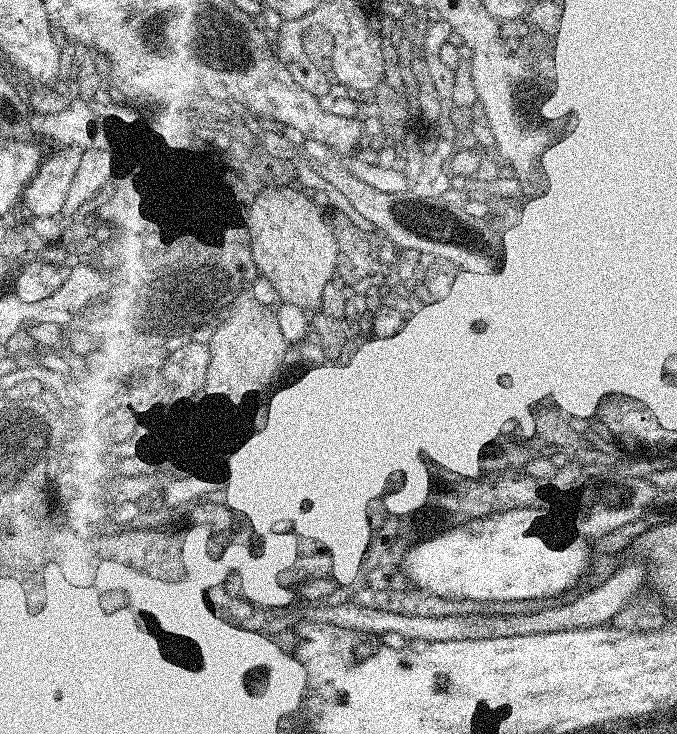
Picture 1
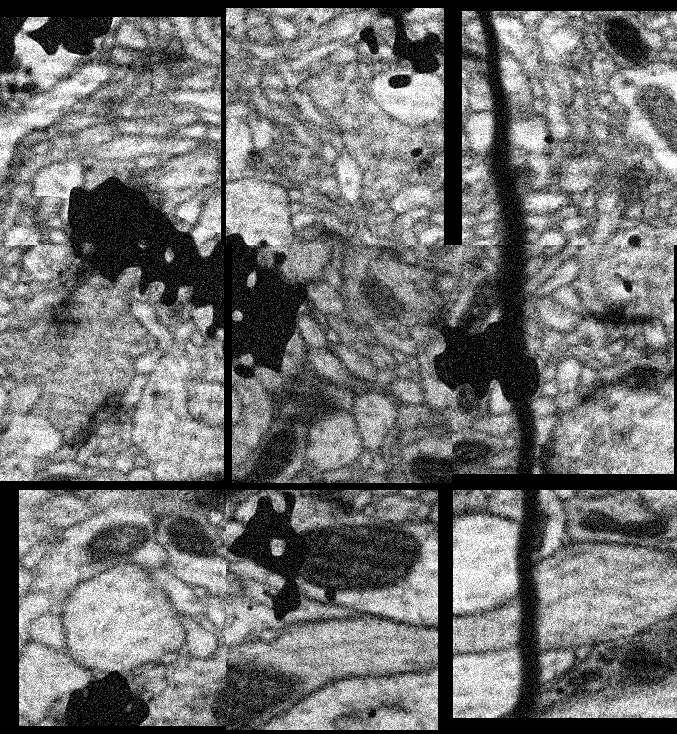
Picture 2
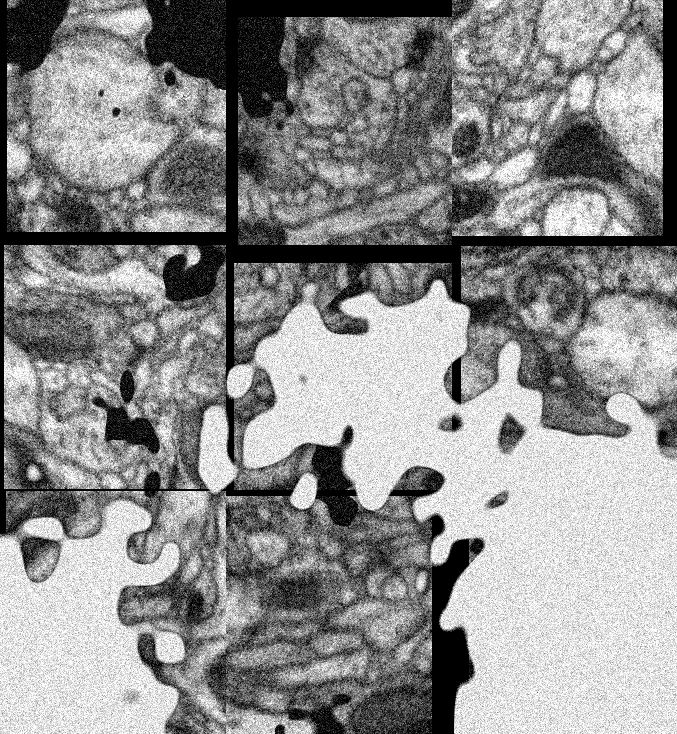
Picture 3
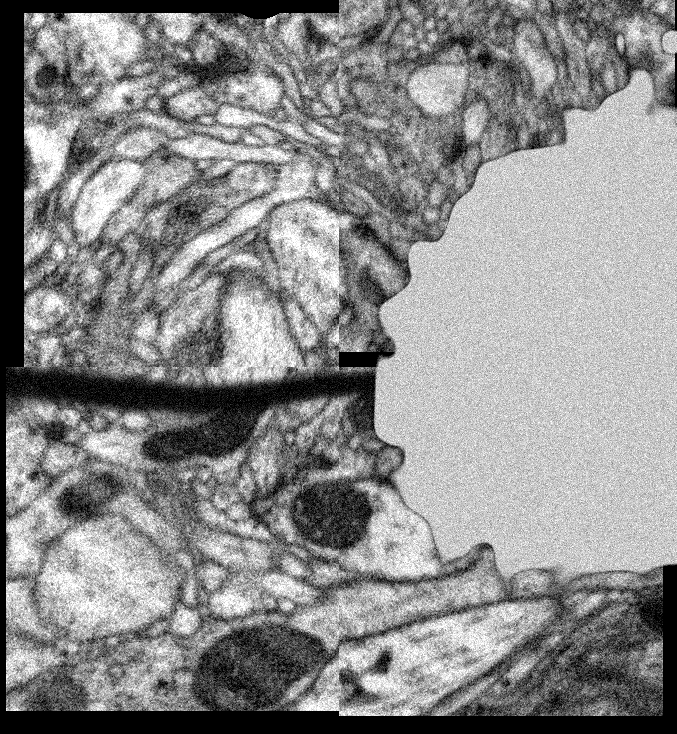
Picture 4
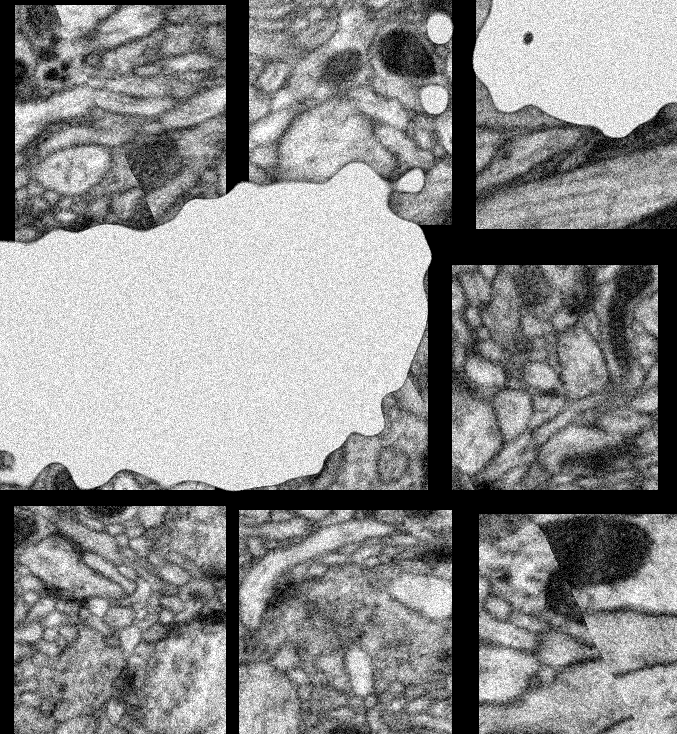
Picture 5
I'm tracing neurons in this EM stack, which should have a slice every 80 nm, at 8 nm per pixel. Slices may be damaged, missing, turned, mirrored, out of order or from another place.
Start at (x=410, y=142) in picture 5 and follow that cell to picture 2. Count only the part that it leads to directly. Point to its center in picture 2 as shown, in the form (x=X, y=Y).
(x=203, y=644)

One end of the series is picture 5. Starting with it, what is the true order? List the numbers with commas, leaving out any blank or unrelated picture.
5, 2, 4, 3, 1

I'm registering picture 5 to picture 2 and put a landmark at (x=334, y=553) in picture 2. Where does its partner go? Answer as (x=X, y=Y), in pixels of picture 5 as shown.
(x=567, y=552)

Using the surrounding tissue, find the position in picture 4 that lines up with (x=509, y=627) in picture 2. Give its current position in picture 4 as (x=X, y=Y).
(x=461, y=592)

